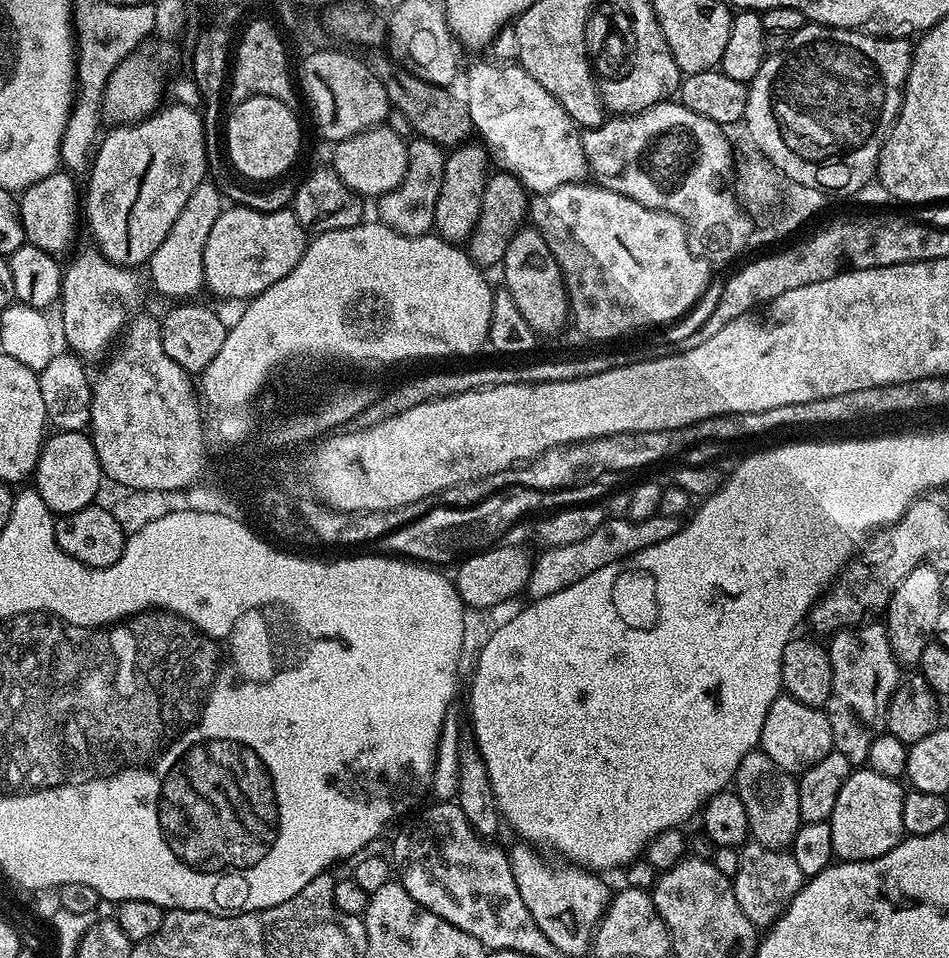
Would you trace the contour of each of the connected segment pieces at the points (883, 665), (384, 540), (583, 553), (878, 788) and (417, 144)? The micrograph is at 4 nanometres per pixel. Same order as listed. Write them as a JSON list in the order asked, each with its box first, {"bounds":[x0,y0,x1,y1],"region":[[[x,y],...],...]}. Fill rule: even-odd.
[{"bounds":[826,622,901,766],"region":[[[861,622],[851,628],[839,629],[827,641],[830,670],[832,671],[832,689],[826,705],[830,730],[832,731],[832,746],[835,751],[846,754],[846,758],[854,766],[860,766],[867,761],[870,752],[870,742],[885,731],[888,703],[897,684],[901,683],[901,665],[897,664],[896,656],[888,641],[888,629],[883,623],[868,624]]]},{"bounds":[378,487,562,566],"region":[[[513,487],[511,490],[505,491],[503,494],[497,495],[495,498],[487,501],[486,507],[484,506],[454,508],[454,507],[439,507],[430,510],[428,513],[422,514],[417,520],[411,521],[401,528],[394,529],[388,535],[384,535],[378,540],[378,552],[382,556],[390,556],[393,558],[415,558],[420,562],[427,562],[432,566],[444,566],[440,564],[448,564],[459,561],[461,558],[467,557],[469,554],[475,554],[489,546],[495,545],[501,539],[500,532],[507,530],[511,524],[516,524],[523,518],[527,512],[532,512],[535,508],[548,508],[544,510],[552,510],[560,503],[562,498],[560,492],[539,492],[533,488],[518,488]]]},{"bounds":[526,514,681,602],"region":[[[659,514],[646,518],[644,521],[608,518],[579,542],[545,547],[544,553],[533,559],[526,585],[527,599],[535,602],[542,598],[550,598],[550,594],[558,594],[558,590],[566,590],[574,586],[574,582],[582,582],[582,578],[594,574],[594,570],[602,570],[602,566],[610,566],[614,562],[625,560],[627,556],[646,550],[646,546],[658,546],[658,542],[666,542],[666,538],[674,535],[681,526],[681,521],[677,517]]]},{"bounds":[830,766,906,861],"region":[[[867,766],[853,771],[838,793],[838,802],[834,802],[832,811],[830,823],[835,855],[841,861],[873,860],[894,850],[906,835],[902,822],[905,795],[906,788],[900,780],[886,778]]]},{"bounds":[379,137,445,236],"region":[[[415,137],[408,144],[408,166],[402,182],[394,191],[379,197],[379,221],[403,236],[427,235],[435,227],[434,211],[437,210],[442,174],[445,173],[445,151],[439,144],[424,137]]]}]

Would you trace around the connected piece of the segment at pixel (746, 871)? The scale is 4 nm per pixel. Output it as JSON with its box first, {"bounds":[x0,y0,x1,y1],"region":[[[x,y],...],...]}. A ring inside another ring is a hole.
{"bounds":[731,842,806,930],"region":[[[748,842],[739,849],[739,853],[738,874],[731,877],[734,898],[738,898],[742,914],[746,914],[757,929],[767,930],[788,909],[789,902],[798,894],[806,878],[798,862],[794,862],[791,851]]]}

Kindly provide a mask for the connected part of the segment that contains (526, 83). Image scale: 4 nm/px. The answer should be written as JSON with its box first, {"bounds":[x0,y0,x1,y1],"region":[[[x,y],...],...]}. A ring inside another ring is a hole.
{"bounds":[466,58,590,194],"region":[[[491,58],[485,60],[476,60],[472,65],[467,65],[466,76],[468,72],[468,96],[466,95],[466,103],[470,110],[470,118],[472,119],[472,127],[475,135],[479,137],[485,148],[488,149],[488,155],[491,163],[497,169],[509,172],[514,178],[518,178],[518,182],[522,182],[522,186],[527,188],[529,193],[539,194],[549,192],[550,190],[558,190],[558,186],[566,186],[567,184],[578,184],[589,179],[590,173],[588,163],[586,162],[586,154],[584,153],[584,142],[582,139],[581,129],[572,121],[570,114],[566,114],[566,110],[562,110],[562,106],[558,102],[558,98],[554,98],[554,94],[550,94],[550,90],[546,90],[546,86],[541,86],[535,78],[530,78],[530,74],[518,62],[497,62]]]}

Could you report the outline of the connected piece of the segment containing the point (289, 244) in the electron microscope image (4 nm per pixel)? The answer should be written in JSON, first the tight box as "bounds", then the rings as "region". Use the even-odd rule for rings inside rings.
{"bounds":[202,206,309,302],"region":[[[239,206],[225,207],[221,211],[218,222],[214,222],[214,227],[210,229],[210,238],[206,238],[206,250],[202,254],[207,291],[212,291],[216,296],[225,296],[228,300],[247,302],[259,292],[264,292],[270,286],[274,286],[274,282],[286,278],[286,274],[290,274],[290,270],[298,266],[304,249],[309,243],[305,228],[288,208],[277,212],[259,212]]]}

